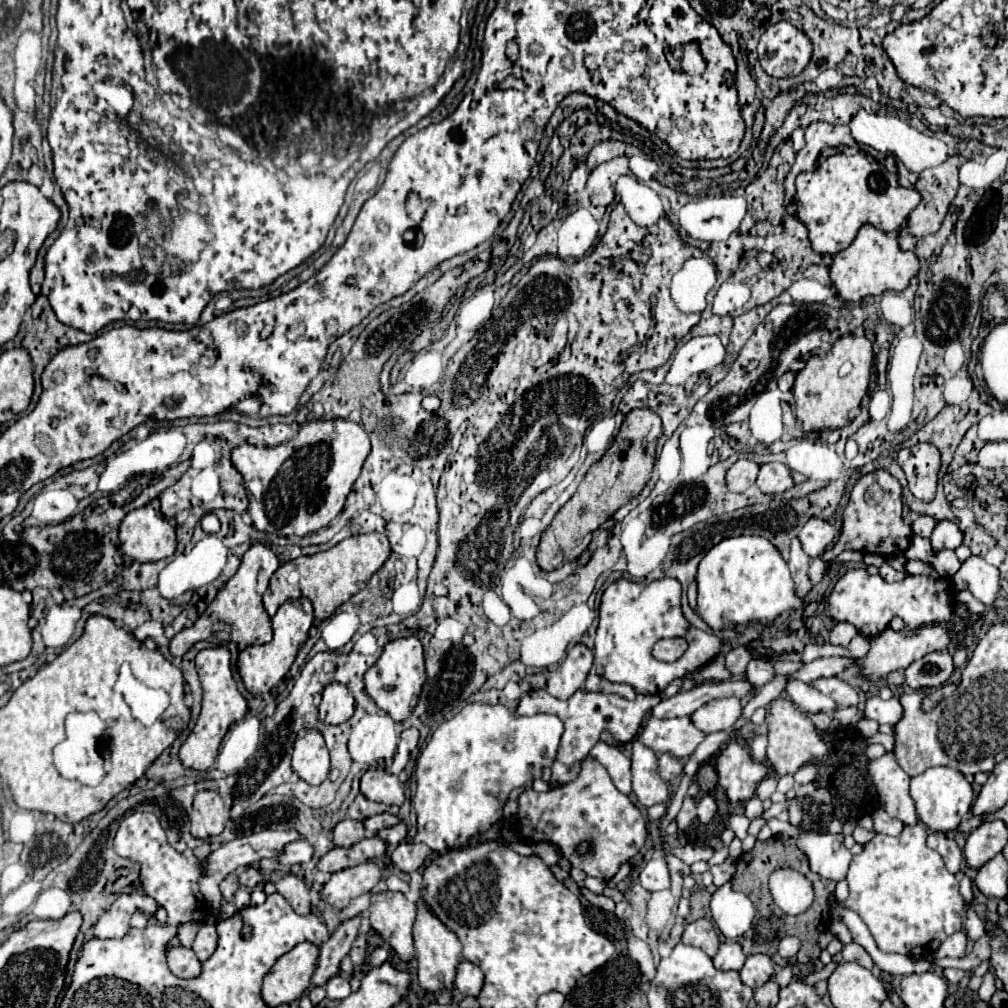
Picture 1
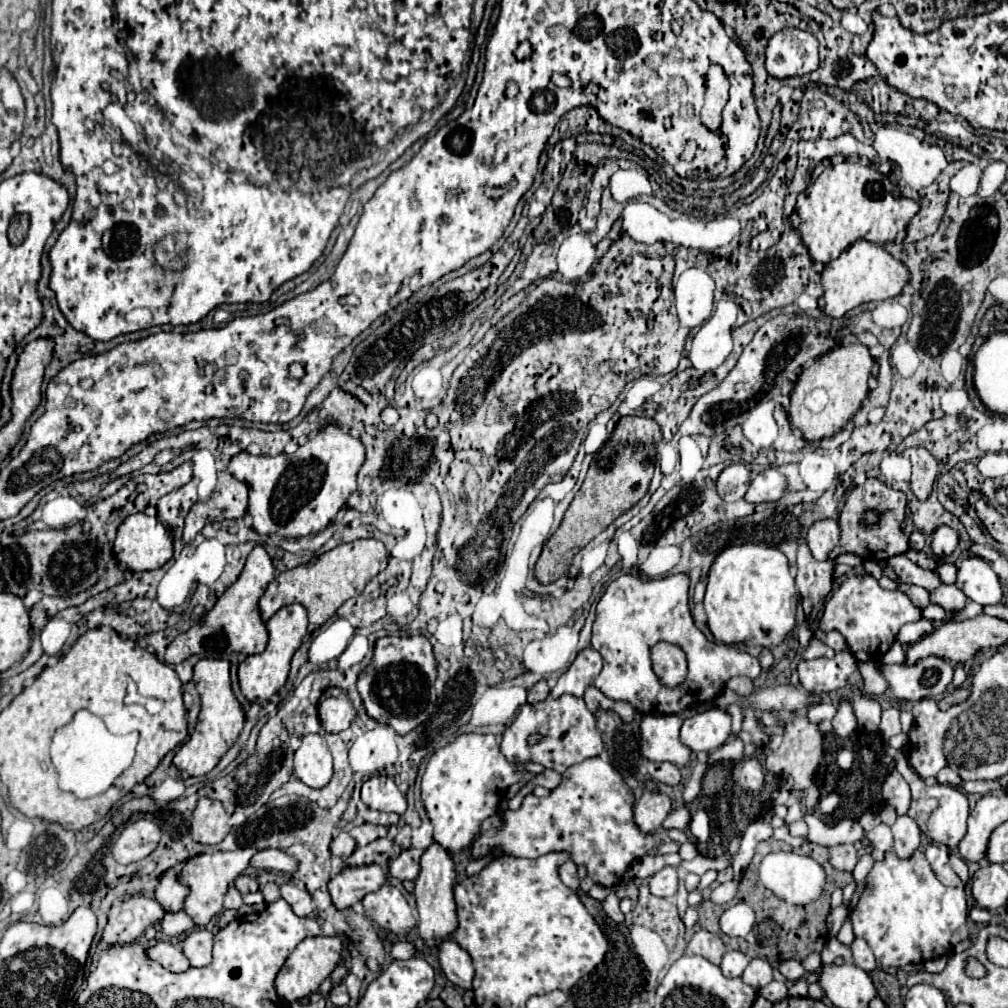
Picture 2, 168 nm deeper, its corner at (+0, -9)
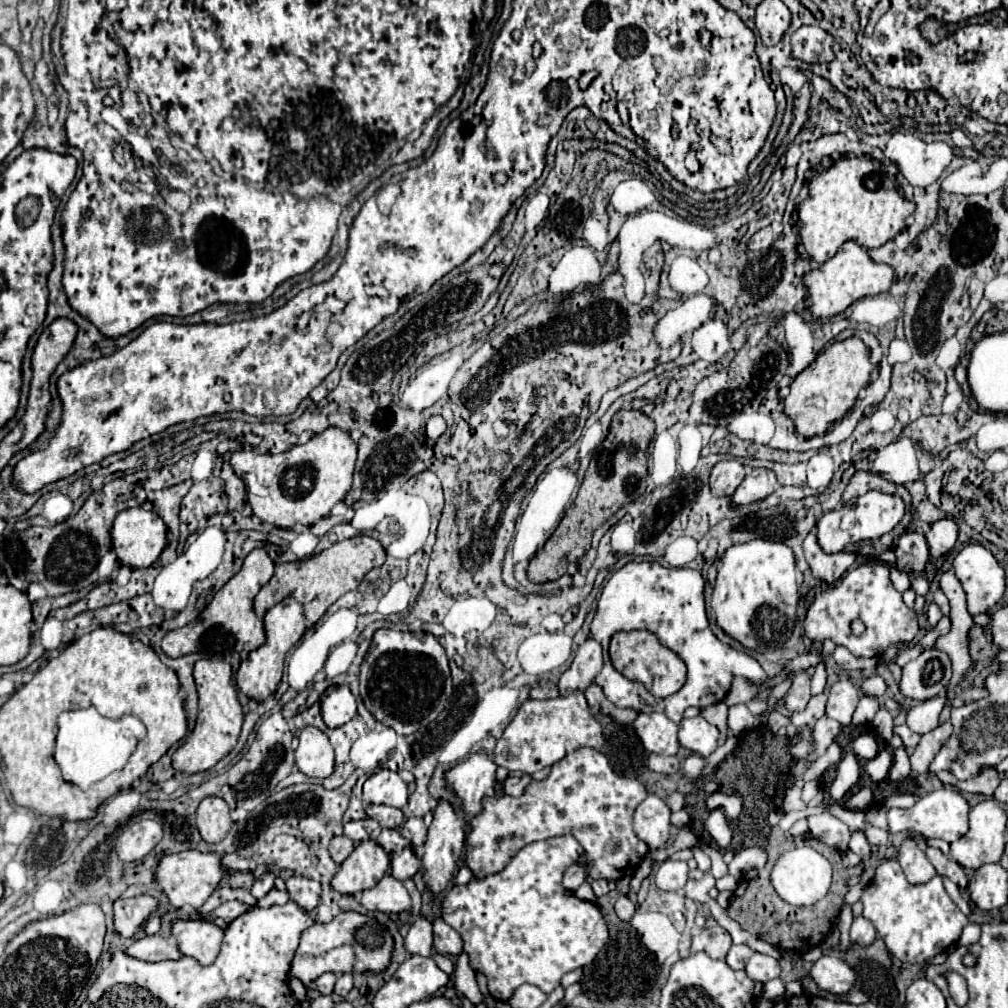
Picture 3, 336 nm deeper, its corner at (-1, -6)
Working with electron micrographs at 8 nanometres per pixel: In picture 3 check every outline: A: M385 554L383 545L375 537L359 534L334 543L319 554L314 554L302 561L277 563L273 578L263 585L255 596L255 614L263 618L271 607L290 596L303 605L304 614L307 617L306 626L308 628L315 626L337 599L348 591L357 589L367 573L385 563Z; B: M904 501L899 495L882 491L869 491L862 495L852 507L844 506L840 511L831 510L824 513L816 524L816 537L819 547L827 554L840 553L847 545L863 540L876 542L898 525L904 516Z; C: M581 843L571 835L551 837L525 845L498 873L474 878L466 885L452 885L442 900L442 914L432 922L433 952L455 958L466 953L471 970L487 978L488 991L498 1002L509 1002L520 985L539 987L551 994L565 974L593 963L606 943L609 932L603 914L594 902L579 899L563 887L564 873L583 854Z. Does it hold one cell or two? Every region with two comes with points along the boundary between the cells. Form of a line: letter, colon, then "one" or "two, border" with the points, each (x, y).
A: one
B: one
C: two, border (438, 915), (460, 936), (464, 952)

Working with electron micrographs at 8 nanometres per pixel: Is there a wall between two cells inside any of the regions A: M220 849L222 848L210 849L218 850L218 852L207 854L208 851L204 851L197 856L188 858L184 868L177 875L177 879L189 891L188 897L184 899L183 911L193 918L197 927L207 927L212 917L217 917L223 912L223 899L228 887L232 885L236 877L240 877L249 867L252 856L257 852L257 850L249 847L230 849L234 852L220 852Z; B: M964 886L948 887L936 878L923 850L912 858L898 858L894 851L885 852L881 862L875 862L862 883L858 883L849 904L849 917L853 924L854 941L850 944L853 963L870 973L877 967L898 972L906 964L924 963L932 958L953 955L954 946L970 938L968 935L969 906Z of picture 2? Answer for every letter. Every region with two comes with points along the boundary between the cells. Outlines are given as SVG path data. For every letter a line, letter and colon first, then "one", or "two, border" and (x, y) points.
A: one
B: two, border (855, 937), (861, 937), (866, 942), (873, 953), (876, 967)

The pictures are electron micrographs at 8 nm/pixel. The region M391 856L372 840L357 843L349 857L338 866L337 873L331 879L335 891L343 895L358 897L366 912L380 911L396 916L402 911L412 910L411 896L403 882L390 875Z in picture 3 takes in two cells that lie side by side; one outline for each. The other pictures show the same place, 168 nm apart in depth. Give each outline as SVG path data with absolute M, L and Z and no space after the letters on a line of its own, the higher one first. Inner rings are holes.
M372 840L357 843L349 857L338 866L337 873L331 879L335 891L343 895L359 897L367 889L373 889L383 876L389 873L391 856Z
M390 873L373 887L359 894L359 903L366 912L380 911L391 916L396 916L402 911L412 910L411 896L403 882L392 877Z

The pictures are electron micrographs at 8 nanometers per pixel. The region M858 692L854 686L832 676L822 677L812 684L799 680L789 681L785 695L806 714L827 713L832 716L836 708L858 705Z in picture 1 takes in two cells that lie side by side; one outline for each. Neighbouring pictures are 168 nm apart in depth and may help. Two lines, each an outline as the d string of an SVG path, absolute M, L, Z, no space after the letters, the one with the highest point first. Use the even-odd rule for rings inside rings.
M837 676L817 679L813 681L811 687L818 689L824 695L832 697L832 700L836 701L839 708L856 706L860 703L858 689L845 683Z
M799 680L789 681L786 684L786 696L794 702L800 711L806 714L827 713L832 716L836 708L839 708L832 697L824 695L818 689L812 688Z

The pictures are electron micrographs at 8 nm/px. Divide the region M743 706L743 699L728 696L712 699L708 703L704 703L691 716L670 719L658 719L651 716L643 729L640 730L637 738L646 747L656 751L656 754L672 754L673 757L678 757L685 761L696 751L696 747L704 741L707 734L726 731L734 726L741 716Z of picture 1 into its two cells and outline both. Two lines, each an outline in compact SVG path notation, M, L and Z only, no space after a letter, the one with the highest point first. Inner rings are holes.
M735 696L712 699L692 713L692 724L707 734L726 731L736 724L743 706L743 699Z
M651 716L637 738L646 747L656 751L656 754L672 754L685 761L696 751L706 735L692 724L691 716L670 719Z

